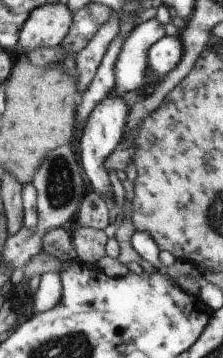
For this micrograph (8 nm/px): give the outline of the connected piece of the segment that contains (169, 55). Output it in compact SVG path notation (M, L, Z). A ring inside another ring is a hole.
M163 36L148 49L148 65L151 68L157 80L149 83L144 88L147 92L155 87L171 69L173 69L182 58L184 52L179 36Z

